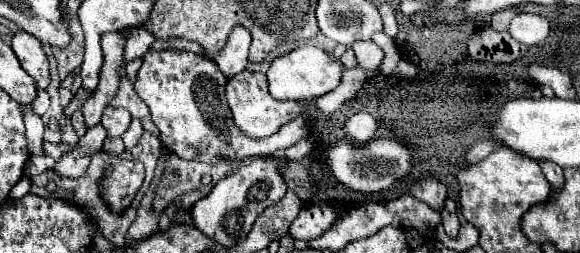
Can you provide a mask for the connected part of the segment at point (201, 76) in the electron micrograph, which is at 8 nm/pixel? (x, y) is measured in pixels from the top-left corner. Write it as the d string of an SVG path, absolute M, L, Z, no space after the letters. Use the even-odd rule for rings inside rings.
M165 49L149 51L143 55L143 65L133 83L135 93L145 101L151 111L153 123L161 133L161 141L181 159L217 161L219 157L243 159L263 153L283 153L287 147L295 145L299 139L307 137L305 119L297 117L283 125L275 135L265 139L249 139L233 125L229 105L225 101L225 75L215 61L195 55L191 51Z

